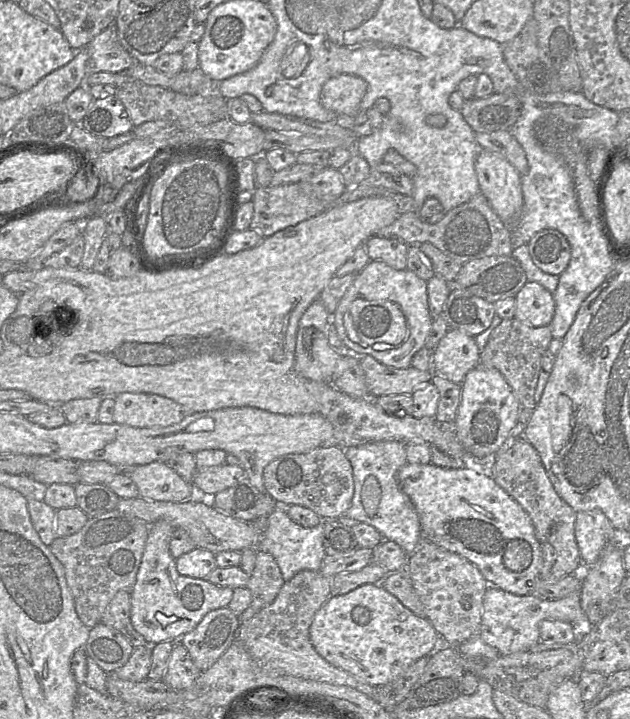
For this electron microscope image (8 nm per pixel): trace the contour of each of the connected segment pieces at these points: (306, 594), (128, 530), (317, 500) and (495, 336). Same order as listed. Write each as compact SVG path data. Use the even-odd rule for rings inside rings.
M302 570L289 581L285 581L277 597L270 605L261 609L252 618L246 621L241 621L239 628L236 630L236 639L241 641L248 653L258 663L261 663L263 668L266 668L270 672L327 682L334 685L349 686L375 700L376 686L370 685L358 679L351 673L330 664L317 653L310 641L309 629L313 617L330 596L330 577L324 576L320 570Z
M113 510L89 518L78 532L56 538L49 546L64 567L76 613L89 629L101 622L108 604L118 591L131 592L134 587L149 528L144 520Z
M320 447L307 453L287 454L271 461L263 471L266 492L280 505L301 505L321 518L339 518L349 509L354 493L353 470L344 449Z
M516 317L503 319L494 328L486 346L480 353L480 364L498 370L510 385L518 401L518 421L524 425L529 422L536 407L534 393L539 373L542 370L541 357L548 349L552 338L549 325L534 327Z

